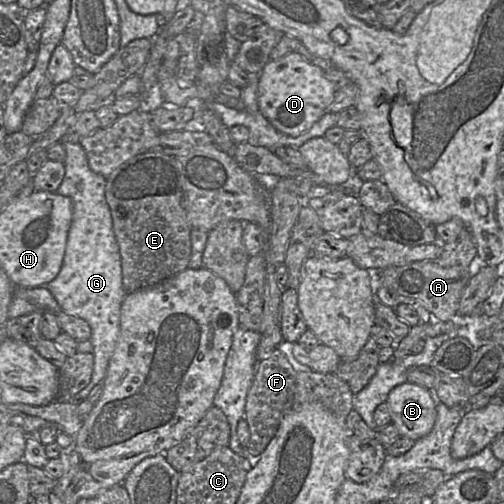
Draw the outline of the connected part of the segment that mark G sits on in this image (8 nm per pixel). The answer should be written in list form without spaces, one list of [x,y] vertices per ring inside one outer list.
[[[62,139],[66,157],[63,161],[65,175],[57,189],[57,193],[67,196],[72,202],[72,222],[68,232],[68,238],[63,258],[62,267],[58,275],[50,281],[46,288],[52,293],[60,309],[68,315],[85,320],[91,328],[90,342],[93,346],[94,367],[90,382],[72,399],[76,405],[87,398],[93,387],[103,382],[109,360],[115,350],[120,335],[120,310],[126,292],[122,283],[122,268],[119,246],[113,231],[112,217],[105,199],[106,178],[91,170],[83,147],[77,142],[73,143]]]

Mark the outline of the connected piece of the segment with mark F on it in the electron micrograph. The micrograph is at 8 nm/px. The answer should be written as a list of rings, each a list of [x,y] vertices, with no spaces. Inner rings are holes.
[[[275,348],[269,357],[259,361],[254,379],[247,393],[244,419],[247,421],[250,438],[249,453],[259,457],[277,433],[282,418],[290,411],[301,408],[305,403],[319,402],[330,410],[340,423],[346,423],[353,408],[354,394],[349,385],[334,373],[318,373],[308,366],[289,360],[281,350]]]

